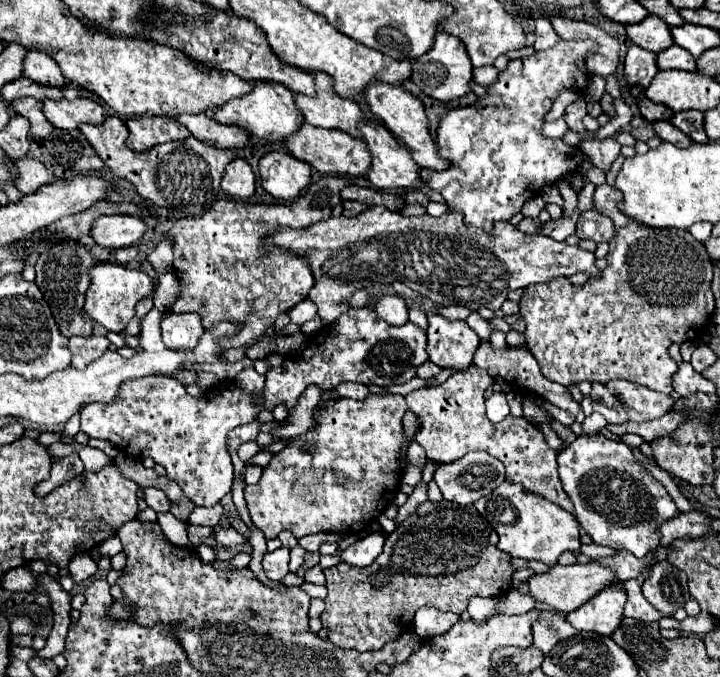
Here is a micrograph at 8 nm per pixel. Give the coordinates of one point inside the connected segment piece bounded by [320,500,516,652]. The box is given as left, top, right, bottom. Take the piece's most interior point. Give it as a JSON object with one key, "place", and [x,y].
{"place":[443,554]}

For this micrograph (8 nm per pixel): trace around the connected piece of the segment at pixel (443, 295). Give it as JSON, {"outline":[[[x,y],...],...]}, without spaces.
{"outline":[[[370,206],[362,214],[354,218],[328,218],[324,222],[312,224],[306,230],[280,230],[272,238],[266,238],[268,244],[276,244],[290,252],[300,252],[308,256],[312,264],[312,274],[316,284],[312,286],[308,298],[318,306],[318,316],[324,324],[334,322],[340,314],[348,310],[346,300],[360,288],[372,284],[392,284],[402,282],[414,292],[428,296],[432,302],[440,306],[460,304],[470,310],[490,308],[500,310],[510,290],[524,288],[536,282],[548,282],[560,276],[572,276],[576,272],[590,272],[590,276],[598,276],[600,270],[594,264],[594,252],[582,250],[580,246],[568,246],[566,242],[556,242],[548,236],[528,236],[516,230],[510,222],[496,222],[492,232],[484,232],[482,228],[468,226],[462,220],[462,214],[456,210],[448,210],[440,218],[422,214],[422,216],[402,216],[398,212],[390,212],[384,206]]]}

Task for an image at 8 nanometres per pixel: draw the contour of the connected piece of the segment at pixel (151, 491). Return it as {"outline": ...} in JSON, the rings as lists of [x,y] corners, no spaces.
{"outline":[[[144,488],[144,500],[156,512],[168,512],[170,510],[170,502],[168,502],[166,494],[158,488]]]}

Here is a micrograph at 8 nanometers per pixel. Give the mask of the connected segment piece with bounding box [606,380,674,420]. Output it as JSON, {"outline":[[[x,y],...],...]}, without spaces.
{"outline":[[[612,380],[606,384],[606,388],[610,394],[618,396],[618,400],[622,404],[626,404],[628,410],[642,414],[642,418],[646,418],[646,420],[660,418],[674,406],[672,396],[654,392],[646,386],[640,386],[640,384],[628,382],[628,380]]]}

